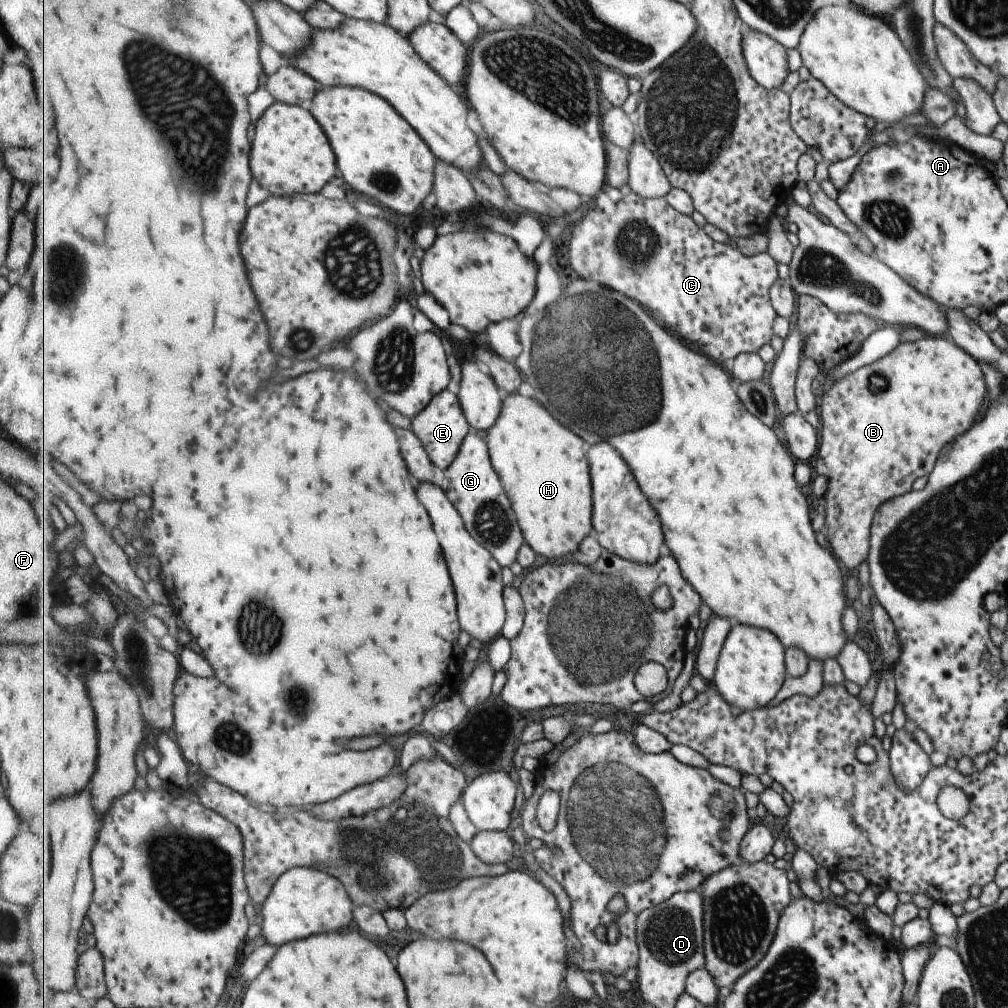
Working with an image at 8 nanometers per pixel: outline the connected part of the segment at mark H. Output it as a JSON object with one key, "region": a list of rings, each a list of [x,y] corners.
{"region":[[[517,393],[506,396],[500,418],[496,426],[488,431],[487,440],[493,467],[512,500],[521,528],[525,530],[526,543],[536,554],[547,559],[562,560],[567,554],[573,556],[581,542],[594,531],[593,478],[587,443],[569,428],[561,426],[561,422],[543,404]]]}

